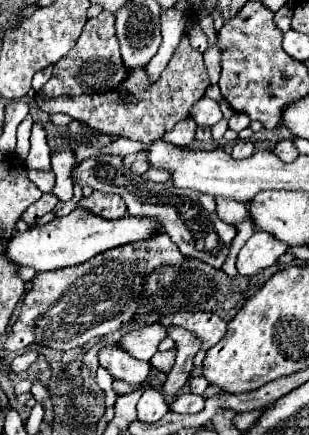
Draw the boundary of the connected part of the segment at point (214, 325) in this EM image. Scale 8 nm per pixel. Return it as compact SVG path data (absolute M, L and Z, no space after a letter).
M175 312L163 316L159 324L179 324L187 328L201 340L201 350L209 350L211 346L215 346L227 330L227 324L217 314L209 312Z

